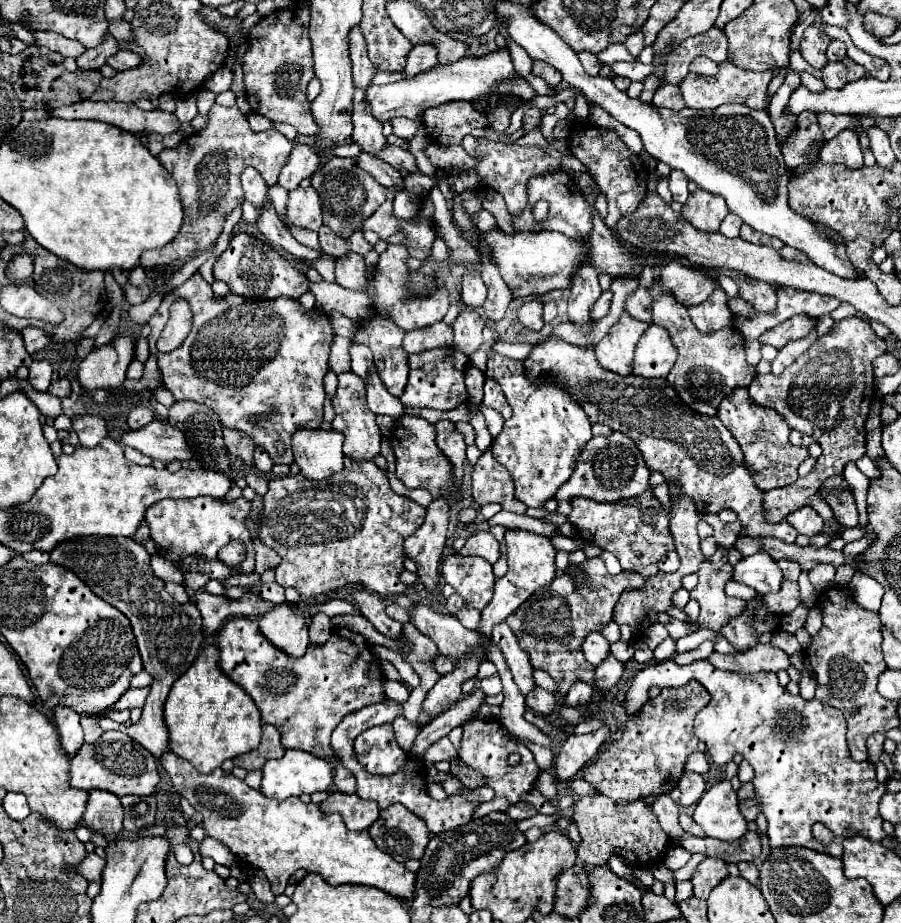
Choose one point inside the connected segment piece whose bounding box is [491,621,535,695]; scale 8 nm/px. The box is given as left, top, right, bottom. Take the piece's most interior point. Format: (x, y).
(503, 636)

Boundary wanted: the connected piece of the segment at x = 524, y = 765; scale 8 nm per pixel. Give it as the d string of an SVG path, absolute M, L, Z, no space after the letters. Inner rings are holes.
M475 719L475 721L467 721L463 725L463 737L461 737L461 747L459 747L459 759L475 769L477 773L483 775L485 779L485 787L491 787L495 791L495 797L505 797L511 805L515 805L517 801L521 801L521 797L533 789L541 769L535 763L533 753L529 751L529 747L525 743L519 743L511 737L511 733L499 725L497 731L493 731L493 721L489 719ZM511 753L519 753L521 755L521 763L511 767L507 763L507 757Z

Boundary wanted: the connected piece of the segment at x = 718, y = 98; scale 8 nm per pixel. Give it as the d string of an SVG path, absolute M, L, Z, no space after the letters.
M729 61L721 63L719 69L721 71L713 79L689 73L679 83L679 89L683 93L683 99L685 99L687 107L691 107L691 109L715 109L715 107L719 107L723 103L741 103L741 105L747 105L751 109L767 109L765 95L767 95L767 85L773 79L771 71L755 73L755 71L747 71L747 69L739 67L739 65L733 65Z

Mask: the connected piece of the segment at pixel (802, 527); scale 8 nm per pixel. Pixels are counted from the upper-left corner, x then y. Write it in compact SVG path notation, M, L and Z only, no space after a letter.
M801 507L793 513L787 515L787 521L801 533L801 535L807 535L807 537L813 537L817 535L821 529L823 529L823 519L821 515L813 509L813 507Z

